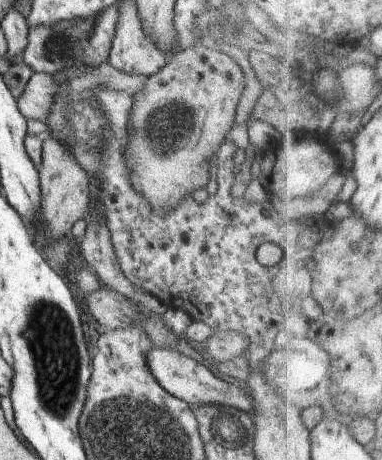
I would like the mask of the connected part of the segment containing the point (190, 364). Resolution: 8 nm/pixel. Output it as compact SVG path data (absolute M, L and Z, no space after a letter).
M150 347L147 349L146 363L153 378L164 391L179 400L185 401L188 405L220 404L226 408L252 413L252 399L250 399L250 395L246 395L246 391L242 387L214 377L204 365L184 356L176 349Z

